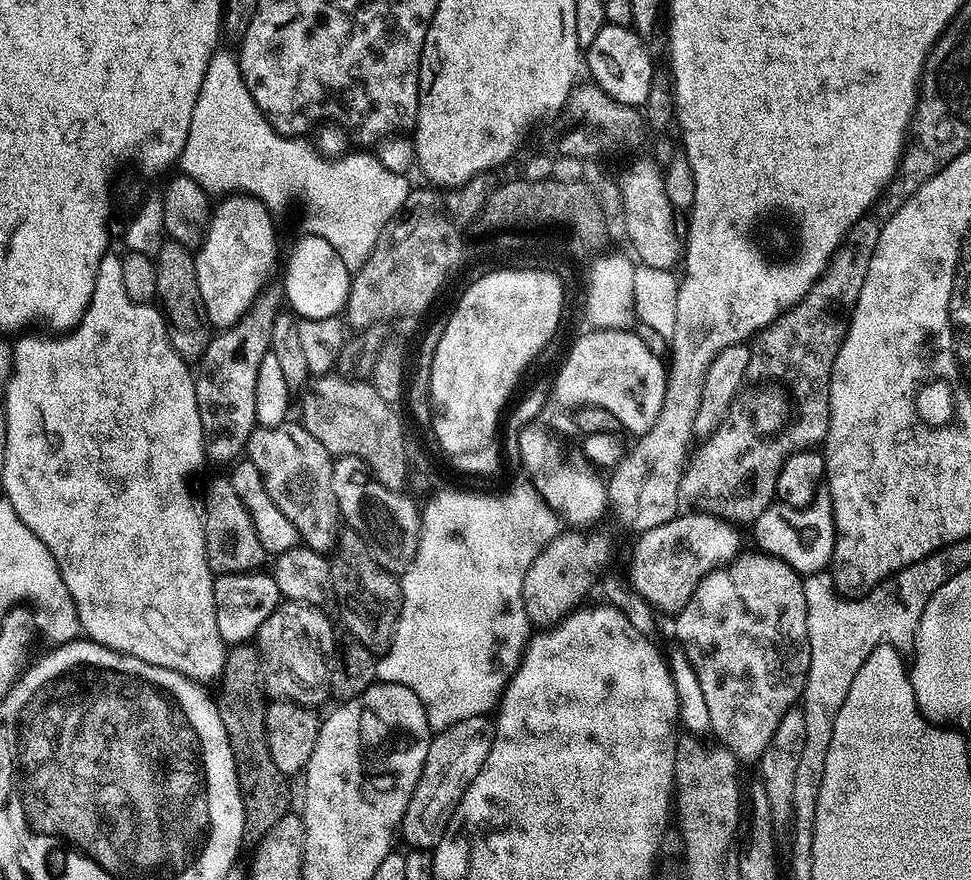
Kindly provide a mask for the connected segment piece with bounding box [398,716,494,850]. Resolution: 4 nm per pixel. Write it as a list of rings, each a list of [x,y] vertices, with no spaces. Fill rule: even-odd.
[[[475,716],[433,735],[426,750],[426,762],[422,766],[418,786],[414,786],[410,806],[406,806],[406,814],[398,829],[399,839],[404,839],[409,849],[432,850],[439,845],[462,794],[466,794],[470,782],[480,776],[482,762],[486,762],[490,754],[494,731],[491,723],[484,722],[484,716]]]

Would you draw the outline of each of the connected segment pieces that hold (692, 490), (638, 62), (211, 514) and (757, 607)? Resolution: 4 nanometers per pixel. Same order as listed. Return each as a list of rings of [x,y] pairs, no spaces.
[[[865,218],[852,228],[850,235],[847,237],[846,243],[841,245],[839,251],[836,252],[831,263],[828,264],[827,271],[816,281],[814,287],[808,292],[807,296],[795,305],[791,310],[779,316],[775,322],[769,324],[767,328],[763,328],[761,332],[756,333],[751,341],[752,357],[750,358],[750,366],[746,370],[744,379],[746,381],[743,388],[740,389],[740,395],[736,397],[731,411],[728,412],[726,421],[707,437],[708,440],[700,449],[695,449],[691,455],[690,461],[684,469],[684,476],[680,479],[680,491],[683,499],[688,500],[689,505],[695,506],[701,512],[708,512],[712,516],[721,516],[729,522],[733,522],[738,526],[751,525],[752,521],[758,518],[758,514],[762,514],[762,510],[766,510],[776,500],[776,483],[778,482],[778,470],[782,470],[782,466],[786,462],[786,458],[792,452],[802,452],[805,450],[815,449],[817,446],[823,445],[827,438],[827,430],[830,426],[830,418],[832,411],[830,410],[830,374],[834,366],[834,358],[838,354],[838,350],[842,346],[842,342],[848,333],[848,323],[852,320],[852,311],[858,302],[858,294],[862,294],[862,282],[866,282],[866,270],[870,270],[870,262],[874,258],[874,250],[878,246],[878,238],[880,237],[881,221],[873,218]]]
[[[607,23],[598,30],[594,42],[586,49],[586,70],[592,74],[591,79],[606,90],[618,102],[639,109],[650,98],[652,81],[652,56],[648,53],[649,45],[631,26],[614,26]]]
[[[227,475],[216,476],[202,492],[204,501],[204,533],[206,534],[206,562],[216,576],[255,572],[266,560],[262,542],[258,542],[258,530],[250,518],[250,510],[242,504],[242,498],[234,491],[231,479]]]
[[[756,556],[738,558],[727,568],[717,569],[698,582],[690,602],[674,616],[679,647],[690,658],[690,666],[694,666],[698,686],[702,686],[706,698],[709,729],[740,762],[759,761],[783,715],[801,703],[810,670],[806,594],[801,573],[777,556]]]

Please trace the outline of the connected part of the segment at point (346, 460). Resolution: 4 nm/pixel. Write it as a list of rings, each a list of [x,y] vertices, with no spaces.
[[[336,456],[332,462],[332,489],[336,499],[336,507],[339,515],[344,515],[343,523],[354,529],[366,542],[374,562],[382,566],[387,572],[393,574],[403,574],[414,562],[418,554],[418,544],[420,542],[420,514],[421,509],[416,508],[416,504],[410,497],[404,496],[403,491],[395,492],[386,486],[376,483],[367,466],[356,456]]]

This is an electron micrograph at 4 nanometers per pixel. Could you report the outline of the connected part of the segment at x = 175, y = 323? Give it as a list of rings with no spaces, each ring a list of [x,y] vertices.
[[[165,239],[160,245],[159,252],[155,253],[156,273],[158,274],[158,290],[156,300],[158,307],[168,325],[168,337],[178,355],[189,362],[199,361],[200,355],[213,338],[214,329],[208,322],[206,306],[202,302],[202,290],[198,290],[198,274],[196,273],[196,257],[193,249],[179,244],[176,240]]]

